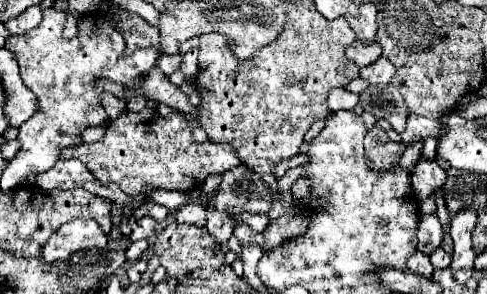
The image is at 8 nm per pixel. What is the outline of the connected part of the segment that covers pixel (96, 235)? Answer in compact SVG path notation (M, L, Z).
M73 220L51 234L51 238L41 250L41 258L45 262L57 262L57 260L67 260L71 252L83 248L115 250L119 246L129 246L129 244L131 244L129 238L121 238L117 242L111 240L93 220Z

